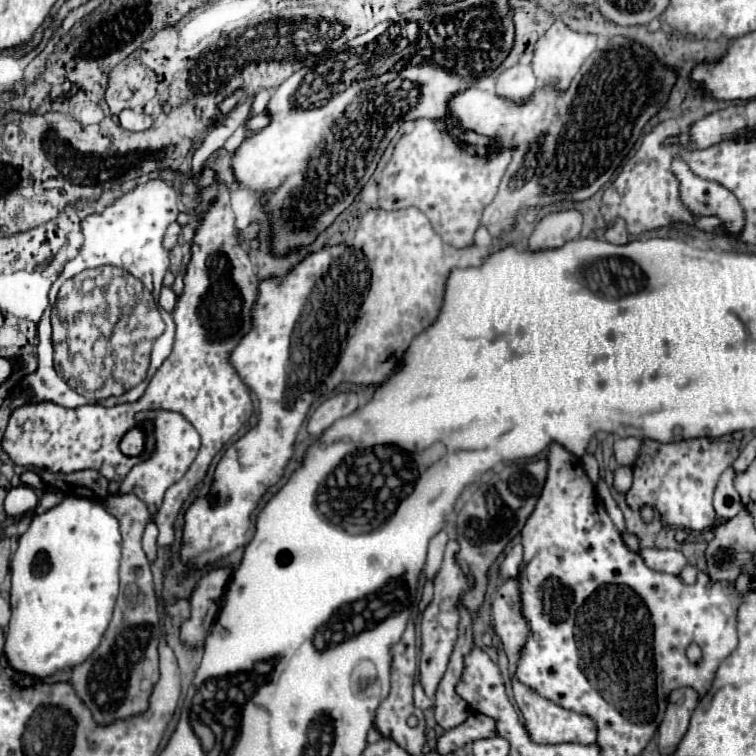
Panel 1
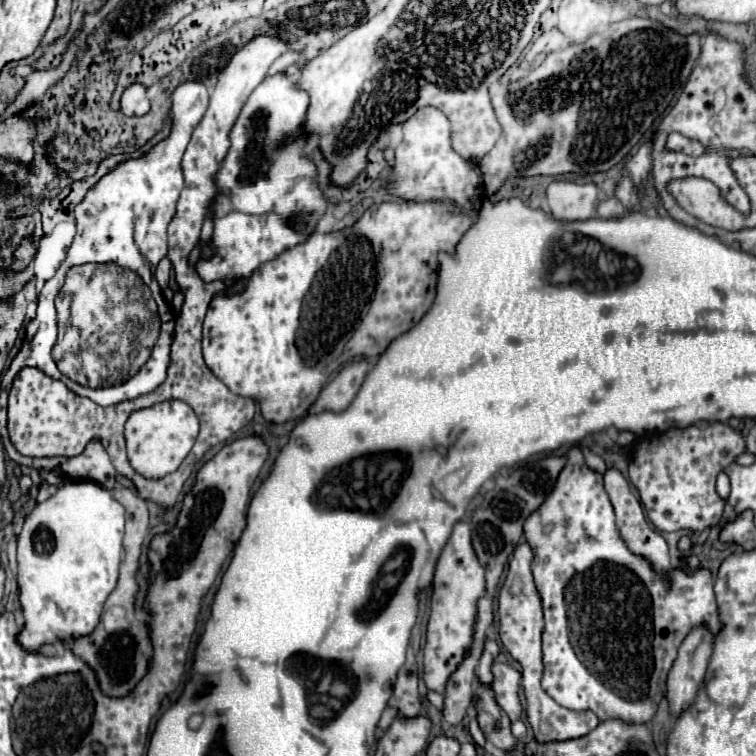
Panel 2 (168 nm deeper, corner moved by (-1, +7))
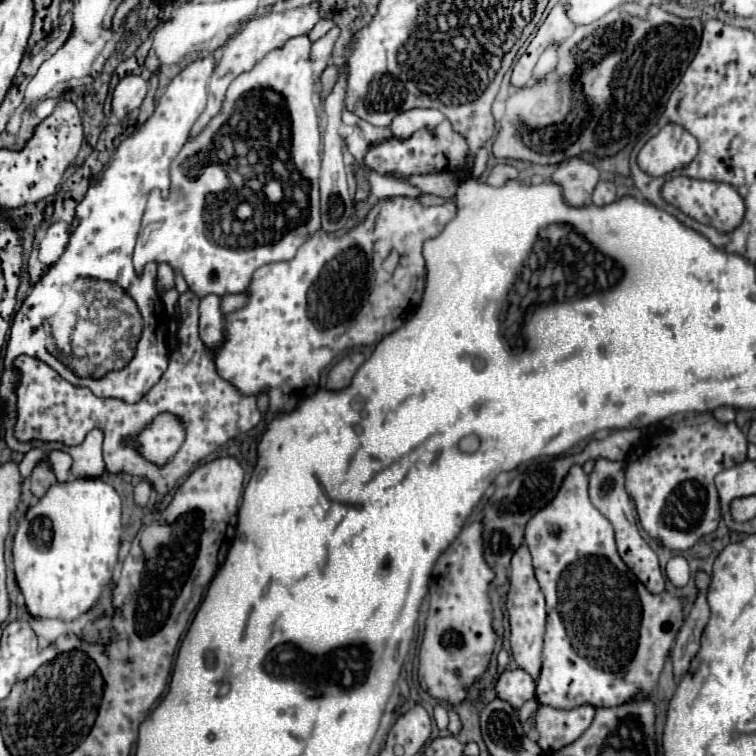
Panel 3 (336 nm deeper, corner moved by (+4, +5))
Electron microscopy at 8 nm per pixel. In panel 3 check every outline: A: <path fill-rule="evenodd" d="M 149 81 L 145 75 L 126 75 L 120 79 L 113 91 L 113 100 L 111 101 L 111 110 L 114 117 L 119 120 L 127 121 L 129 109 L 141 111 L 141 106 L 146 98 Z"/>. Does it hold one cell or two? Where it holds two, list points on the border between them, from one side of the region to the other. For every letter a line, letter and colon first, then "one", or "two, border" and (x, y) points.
A: one

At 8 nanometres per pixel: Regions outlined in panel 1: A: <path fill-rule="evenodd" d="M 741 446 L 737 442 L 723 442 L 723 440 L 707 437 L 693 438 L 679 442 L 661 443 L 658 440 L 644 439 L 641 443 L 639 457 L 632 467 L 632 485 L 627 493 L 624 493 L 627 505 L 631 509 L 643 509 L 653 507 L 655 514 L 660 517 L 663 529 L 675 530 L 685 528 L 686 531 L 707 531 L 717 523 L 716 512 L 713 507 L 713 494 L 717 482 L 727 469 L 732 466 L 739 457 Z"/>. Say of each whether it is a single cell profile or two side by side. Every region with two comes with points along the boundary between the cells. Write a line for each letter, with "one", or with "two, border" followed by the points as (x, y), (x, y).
A: one

